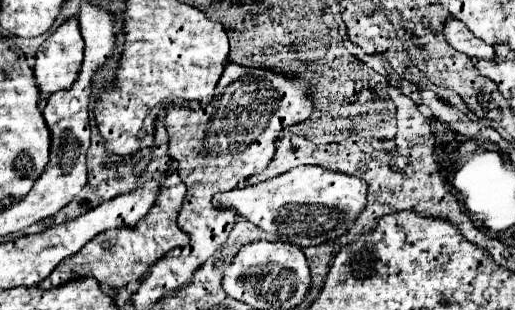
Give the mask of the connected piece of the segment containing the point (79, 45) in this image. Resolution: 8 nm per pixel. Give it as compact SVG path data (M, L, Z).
M70 19L62 27L58 27L58 31L54 35L50 35L46 39L46 43L42 43L42 47L38 49L34 77L36 77L36 85L40 89L40 101L46 101L52 93L56 93L60 89L70 89L80 73L82 59L84 59L84 39L80 35L78 19Z

